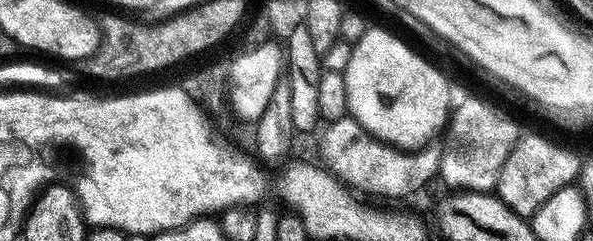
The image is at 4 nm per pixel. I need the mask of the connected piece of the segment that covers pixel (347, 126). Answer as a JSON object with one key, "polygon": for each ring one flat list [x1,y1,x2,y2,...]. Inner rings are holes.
{"polygon":[[348,114,338,120,328,121,320,132,320,163,346,188,358,193,366,192,361,193,366,197,386,196,389,200,397,200,400,196,413,196,420,188,427,187,435,180,441,170,440,147,426,146,416,150,395,148,370,136,367,130,363,130,361,123]]}

